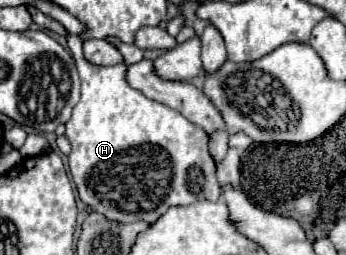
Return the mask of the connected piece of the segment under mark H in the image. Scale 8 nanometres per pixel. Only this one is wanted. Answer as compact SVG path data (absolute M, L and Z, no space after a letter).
M74 34L66 36L68 48L76 60L80 80L82 80L82 98L76 104L72 118L66 122L66 138L72 144L70 152L70 172L78 188L78 196L92 210L104 214L114 222L156 222L172 206L188 206L198 200L216 202L220 196L216 166L208 152L208 134L186 120L178 110L172 110L166 104L146 98L140 90L132 88L126 82L126 64L116 66L94 66L82 56L82 40Z

